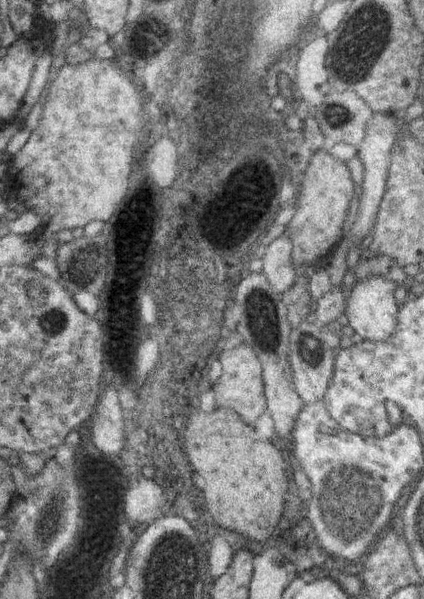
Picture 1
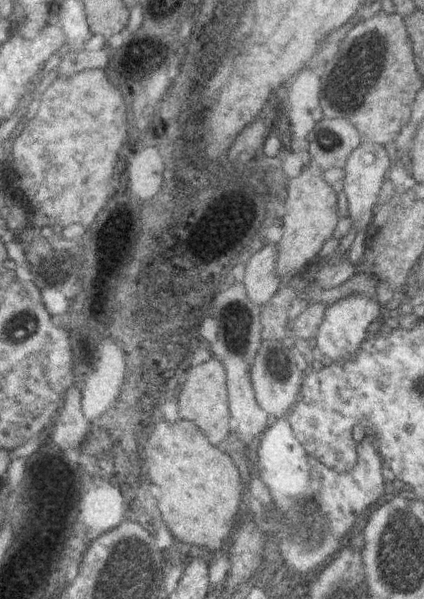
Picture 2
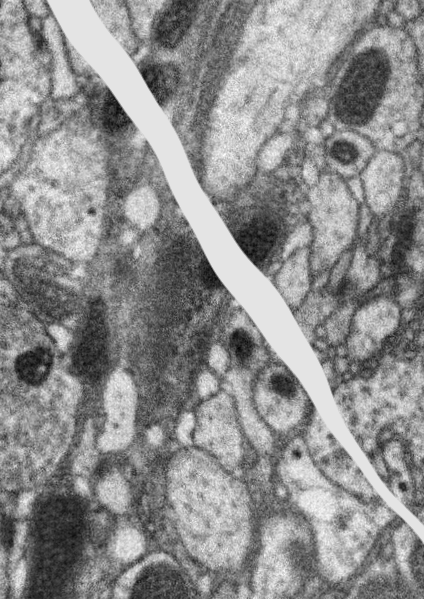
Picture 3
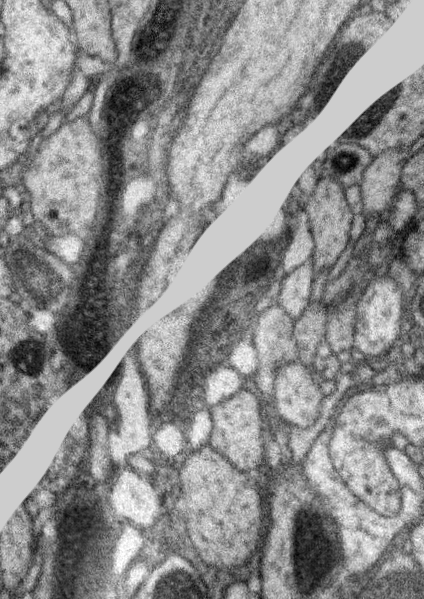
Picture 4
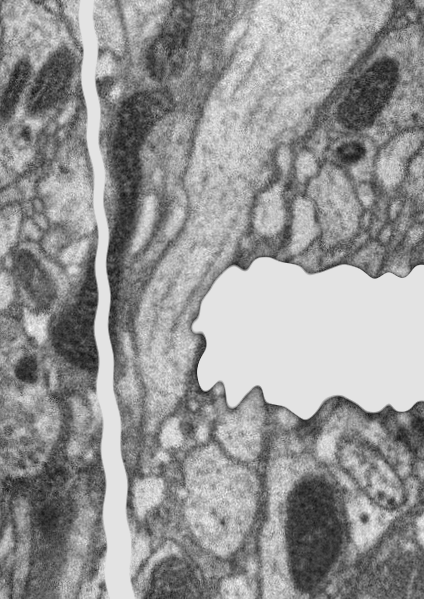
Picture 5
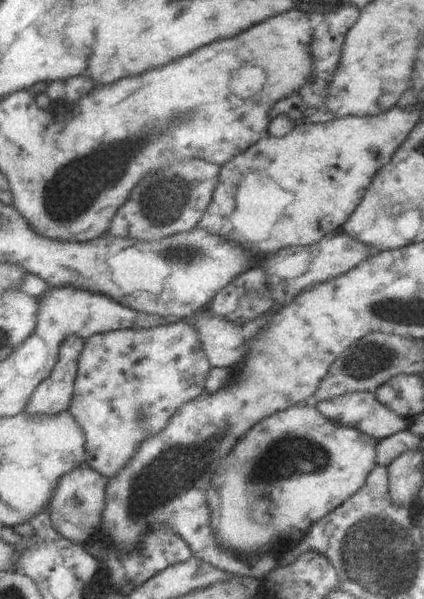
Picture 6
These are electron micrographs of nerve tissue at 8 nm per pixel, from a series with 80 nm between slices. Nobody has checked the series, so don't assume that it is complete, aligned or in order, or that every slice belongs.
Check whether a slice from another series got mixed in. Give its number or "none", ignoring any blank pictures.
6

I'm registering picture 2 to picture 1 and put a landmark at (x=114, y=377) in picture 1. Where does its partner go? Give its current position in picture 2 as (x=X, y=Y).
(x=83, y=381)

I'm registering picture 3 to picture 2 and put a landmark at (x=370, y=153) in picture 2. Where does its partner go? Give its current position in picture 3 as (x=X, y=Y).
(x=386, y=162)

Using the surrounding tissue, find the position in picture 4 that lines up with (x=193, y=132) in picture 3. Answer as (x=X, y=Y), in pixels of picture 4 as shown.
(x=174, y=131)

